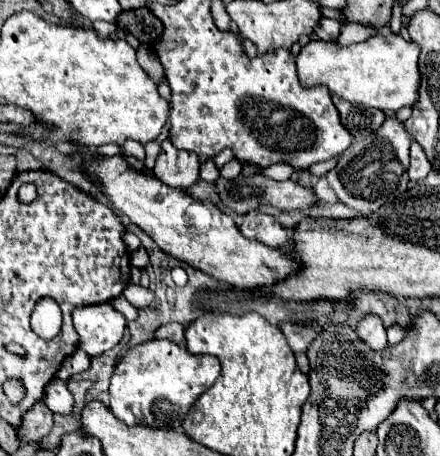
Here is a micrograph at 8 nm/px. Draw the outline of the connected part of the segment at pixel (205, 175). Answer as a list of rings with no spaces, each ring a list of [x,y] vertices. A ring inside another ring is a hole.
[[[207,160],[200,164],[200,179],[209,183],[214,183],[218,177],[219,169],[216,167],[213,160]]]

